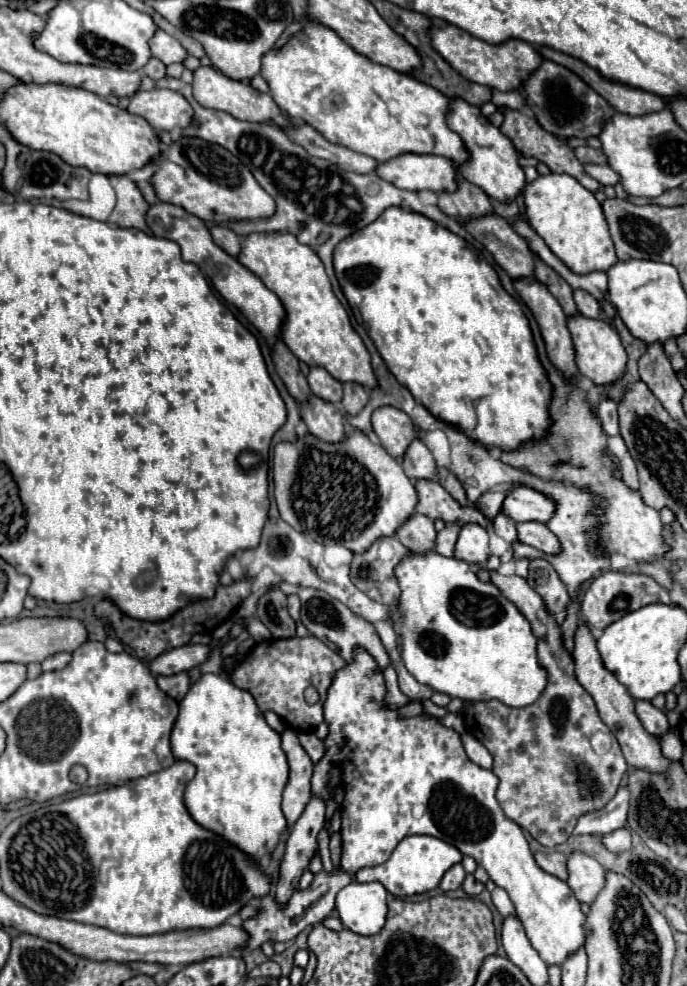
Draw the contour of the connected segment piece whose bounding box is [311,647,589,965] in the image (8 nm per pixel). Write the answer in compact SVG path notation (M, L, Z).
M355 647L353 661L335 671L323 703L329 733L323 739L325 755L313 767L311 793L319 795L323 801L335 797L335 789L329 787L329 777L333 769L341 771L341 869L355 875L363 867L381 865L391 857L397 843L409 835L431 835L443 839L445 843L457 847L463 855L473 857L477 865L489 873L491 881L509 893L515 913L523 923L535 951L547 965L561 965L571 951L585 947L589 935L587 927L583 925L585 913L581 911L581 903L575 899L571 887L567 887L567 883L559 877L547 875L547 871L535 863L521 827L503 815L503 809L495 799L499 779L493 771L469 761L461 735L431 715L401 719L397 709L385 703L385 697L387 687L383 671L363 647Z

